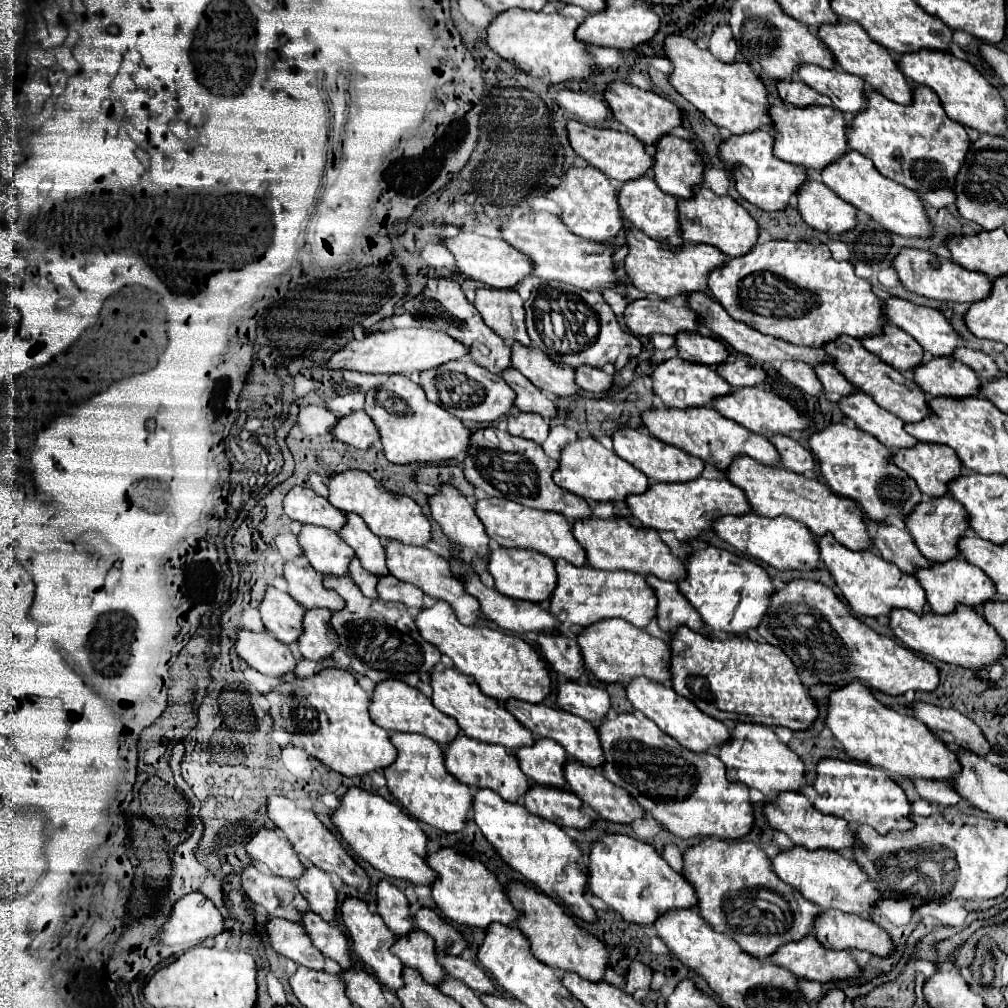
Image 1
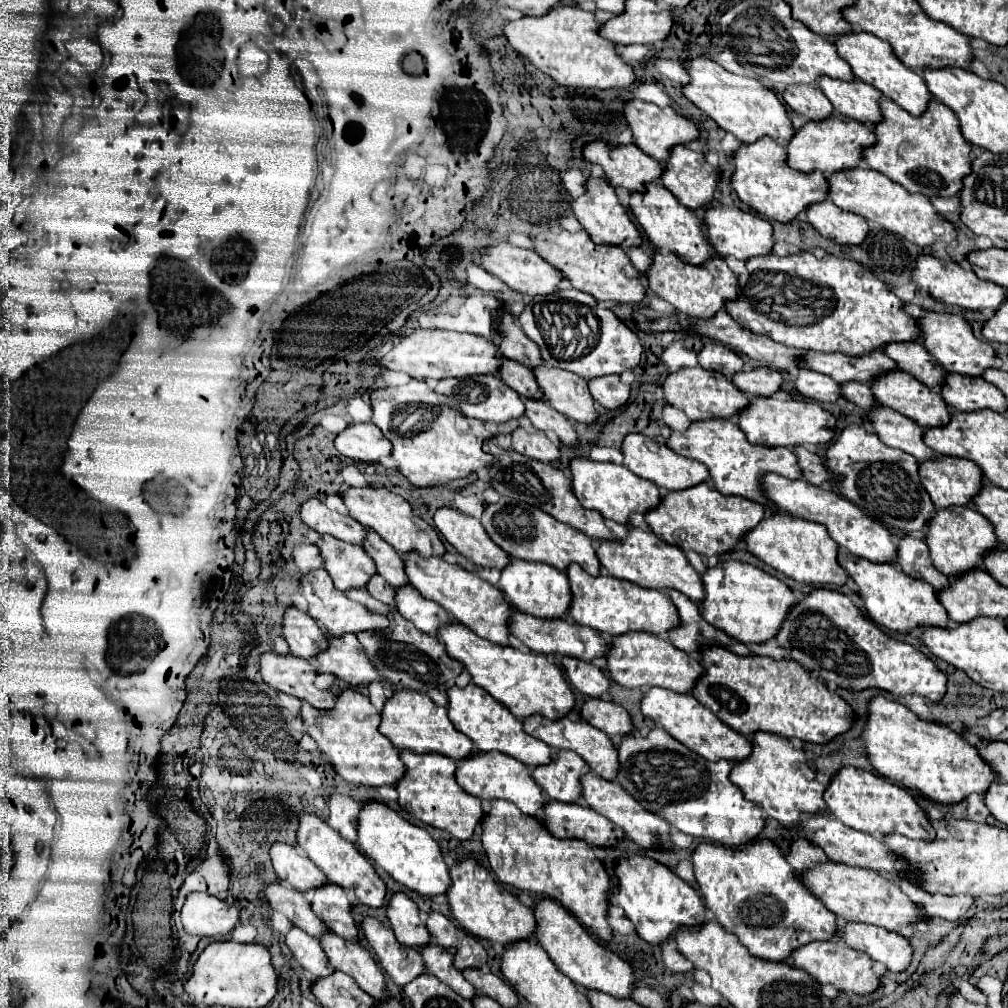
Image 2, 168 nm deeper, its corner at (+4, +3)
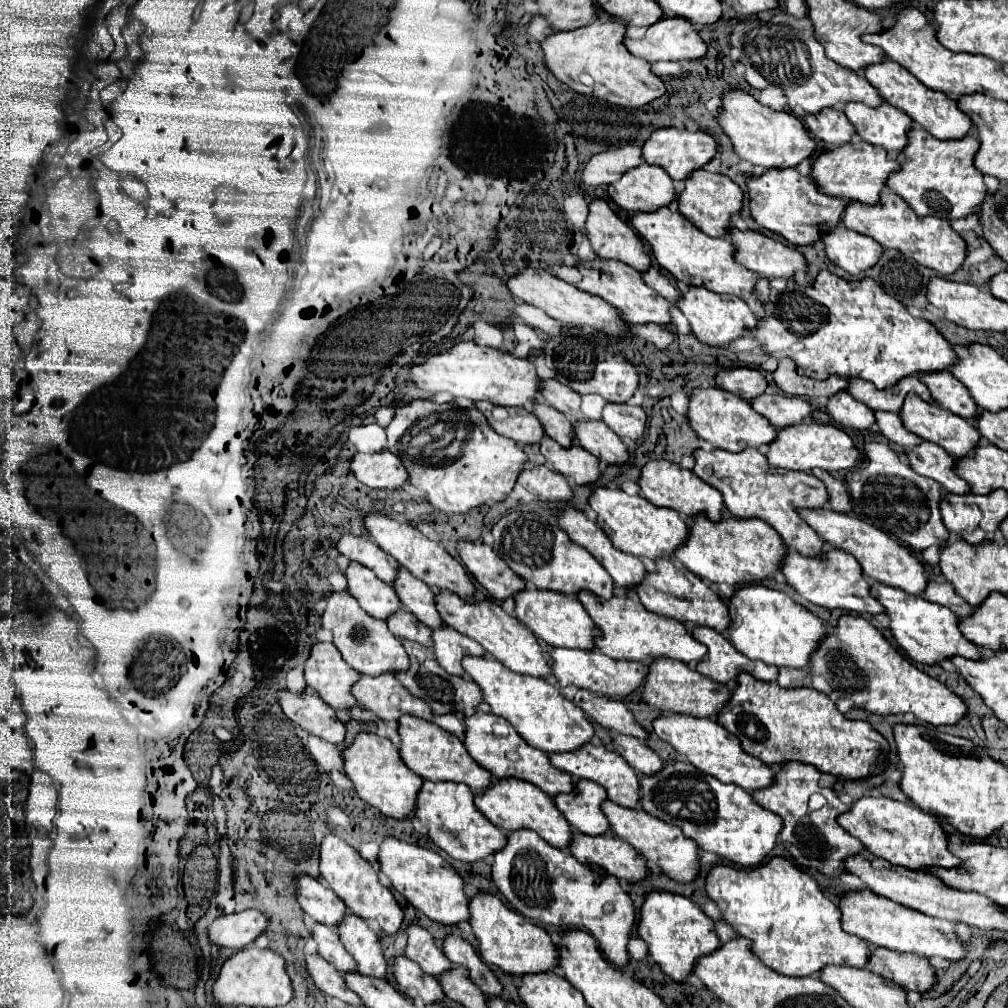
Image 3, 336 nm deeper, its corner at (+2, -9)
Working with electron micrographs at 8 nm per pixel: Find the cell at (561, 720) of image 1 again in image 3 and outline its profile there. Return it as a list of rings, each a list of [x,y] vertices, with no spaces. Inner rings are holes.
[[[587,745],[587,747],[581,747],[579,751],[573,751],[573,753],[559,753],[559,755],[549,755],[551,757],[551,765],[565,771],[565,773],[571,773],[573,777],[577,779],[589,779],[589,781],[595,781],[599,785],[603,785],[607,789],[607,795],[613,803],[621,805],[621,807],[627,807],[627,809],[637,809],[641,807],[639,805],[639,775],[635,773],[635,769],[621,757],[617,755],[615,751],[609,751],[605,747],[595,747],[595,745]]]

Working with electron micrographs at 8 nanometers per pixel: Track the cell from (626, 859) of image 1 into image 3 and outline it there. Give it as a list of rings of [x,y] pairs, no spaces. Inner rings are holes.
[[[665,891],[645,897],[639,921],[639,937],[649,945],[649,955],[657,961],[663,973],[677,983],[685,983],[699,957],[711,955],[721,947],[721,941],[715,933],[715,923],[701,911],[701,907],[687,897]]]

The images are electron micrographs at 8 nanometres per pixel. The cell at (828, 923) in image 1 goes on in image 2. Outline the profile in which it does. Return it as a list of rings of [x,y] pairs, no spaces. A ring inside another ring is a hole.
[[[869,923],[839,925],[837,939],[841,939],[851,949],[867,953],[873,961],[883,963],[889,971],[907,969],[913,953],[909,941],[903,935]]]

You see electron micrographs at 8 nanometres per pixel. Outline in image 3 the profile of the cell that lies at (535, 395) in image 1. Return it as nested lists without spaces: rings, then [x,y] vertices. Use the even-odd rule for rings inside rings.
[[[545,437],[541,441],[541,453],[553,471],[561,473],[563,477],[571,477],[575,485],[593,485],[601,479],[599,461],[579,445],[563,449],[557,441]]]

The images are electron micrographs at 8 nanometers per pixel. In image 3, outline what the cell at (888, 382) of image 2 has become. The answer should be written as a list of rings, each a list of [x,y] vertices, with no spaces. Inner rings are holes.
[[[907,395],[905,397],[905,405],[901,409],[901,419],[905,423],[905,427],[909,431],[913,431],[915,435],[919,435],[925,441],[933,441],[935,445],[943,447],[949,455],[963,459],[965,455],[971,455],[973,447],[977,447],[977,443],[981,441],[981,435],[977,431],[977,427],[973,427],[971,421],[935,405],[935,403],[925,403],[919,395]]]

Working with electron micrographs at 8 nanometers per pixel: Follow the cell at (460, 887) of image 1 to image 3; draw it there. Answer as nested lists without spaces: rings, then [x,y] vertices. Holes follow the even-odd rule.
[[[477,895],[469,903],[471,913],[471,927],[475,937],[479,939],[481,957],[489,965],[497,965],[501,971],[509,975],[529,975],[529,973],[545,973],[553,971],[559,965],[559,953],[549,937],[549,933],[535,925],[533,921],[525,919],[521,913],[505,907],[499,897],[495,895]]]

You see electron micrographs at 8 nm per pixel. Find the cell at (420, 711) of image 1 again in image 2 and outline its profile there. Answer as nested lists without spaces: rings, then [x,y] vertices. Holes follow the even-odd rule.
[[[407,689],[395,691],[393,697],[389,697],[381,711],[381,723],[379,731],[397,747],[397,749],[409,749],[415,753],[441,753],[453,759],[463,759],[475,751],[475,745],[467,735],[457,731],[453,723],[447,717],[447,709],[435,705],[425,693],[415,693]]]

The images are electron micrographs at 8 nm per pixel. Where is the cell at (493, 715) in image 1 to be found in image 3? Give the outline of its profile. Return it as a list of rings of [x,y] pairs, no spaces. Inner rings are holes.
[[[477,713],[477,715],[473,715],[473,717],[467,717],[465,723],[467,723],[465,747],[467,747],[469,755],[471,755],[483,769],[487,769],[493,777],[497,777],[497,779],[515,777],[515,779],[533,783],[535,787],[539,787],[541,791],[545,791],[545,793],[551,795],[551,797],[557,797],[559,793],[569,793],[569,791],[573,791],[573,787],[575,787],[573,777],[571,777],[569,773],[557,771],[557,769],[551,765],[549,755],[543,753],[543,751],[539,751],[539,749],[529,747],[529,745],[519,737],[517,731],[511,731],[511,735],[507,735],[507,737],[495,735],[495,733],[493,733],[495,715]],[[511,749],[515,749],[515,753],[513,753]],[[509,751],[511,751],[511,755],[507,757]]]

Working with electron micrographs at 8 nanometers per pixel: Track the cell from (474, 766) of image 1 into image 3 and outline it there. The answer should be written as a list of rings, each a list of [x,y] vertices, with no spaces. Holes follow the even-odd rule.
[[[519,779],[495,781],[487,791],[475,797],[475,805],[495,827],[499,827],[505,833],[519,831],[519,829],[531,829],[557,849],[567,849],[569,839],[573,839],[573,829],[563,817],[563,813],[555,807],[553,799],[541,793],[541,789],[533,787],[531,783],[525,783]]]

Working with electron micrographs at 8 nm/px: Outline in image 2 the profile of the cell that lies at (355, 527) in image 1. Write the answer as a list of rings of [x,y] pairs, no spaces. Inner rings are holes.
[[[365,527],[365,531],[367,531],[367,539],[363,539],[361,547],[365,547],[371,559],[375,559],[377,573],[393,587],[407,585],[409,581],[403,571],[403,557],[387,541],[383,541],[375,531],[371,531],[369,527]]]

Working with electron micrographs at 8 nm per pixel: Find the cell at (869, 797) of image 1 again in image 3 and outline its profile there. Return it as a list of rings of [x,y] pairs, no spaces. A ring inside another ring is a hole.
[[[863,797],[855,801],[851,811],[843,813],[837,821],[849,835],[857,837],[869,853],[893,865],[901,865],[913,871],[929,871],[933,867],[951,869],[963,865],[963,861],[947,849],[949,837],[941,823],[915,805],[889,797]]]

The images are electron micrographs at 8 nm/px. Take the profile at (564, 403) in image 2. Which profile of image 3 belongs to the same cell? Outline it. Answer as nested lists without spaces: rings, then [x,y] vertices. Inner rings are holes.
[[[601,419],[577,423],[573,427],[579,445],[597,459],[603,459],[609,465],[625,465],[629,461],[631,453],[625,443]]]

